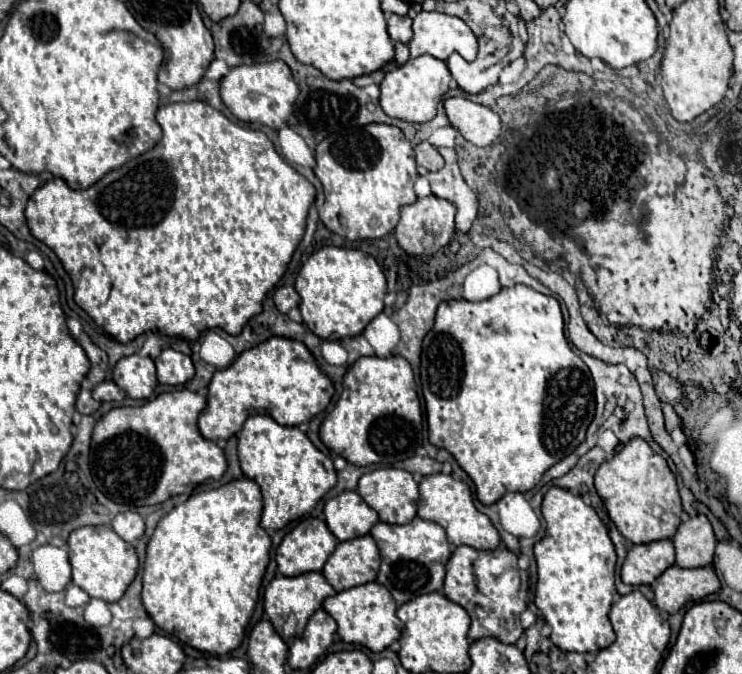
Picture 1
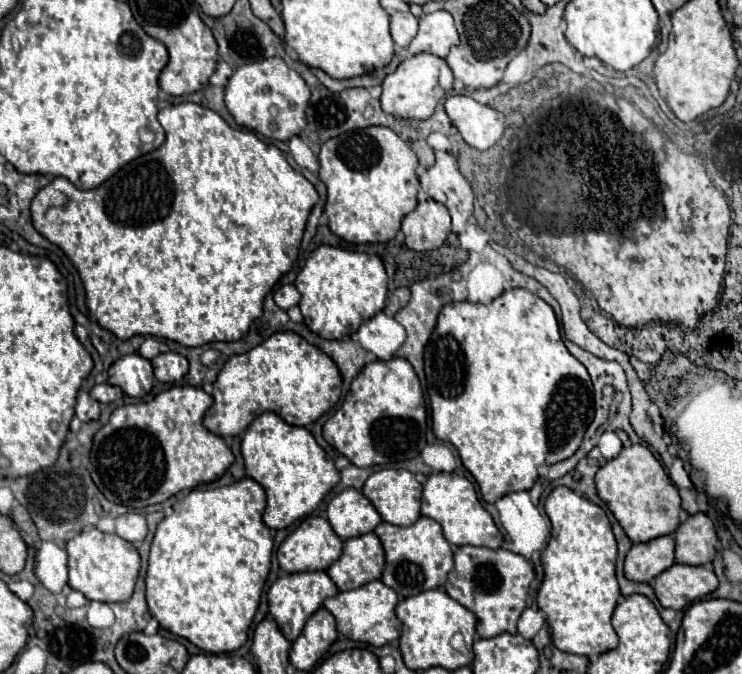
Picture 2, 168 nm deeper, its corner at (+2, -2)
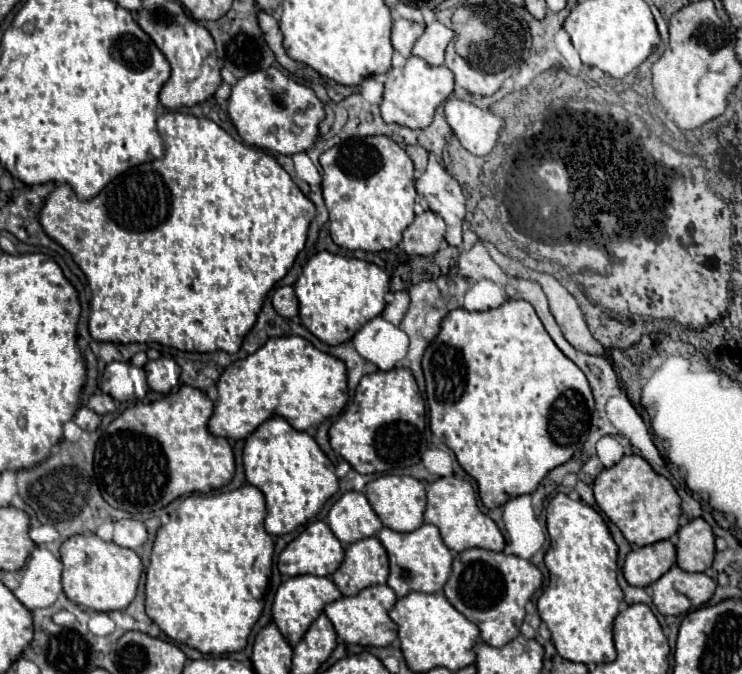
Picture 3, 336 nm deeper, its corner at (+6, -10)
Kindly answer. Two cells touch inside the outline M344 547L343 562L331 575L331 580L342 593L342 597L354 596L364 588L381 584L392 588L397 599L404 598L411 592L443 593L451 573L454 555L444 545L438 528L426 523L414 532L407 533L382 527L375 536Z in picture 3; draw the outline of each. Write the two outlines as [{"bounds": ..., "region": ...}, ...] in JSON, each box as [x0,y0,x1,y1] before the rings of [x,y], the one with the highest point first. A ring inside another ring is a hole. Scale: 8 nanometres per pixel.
[{"bounds":[375,523,453,599],"region":[[[423,523],[414,532],[400,533],[382,527],[375,534],[386,549],[389,561],[389,575],[386,585],[396,593],[397,599],[404,598],[411,592],[426,594],[443,593],[453,563],[451,552],[442,541],[438,528],[432,524]]]},{"bounds":[331,538,389,597],"region":[[[364,538],[344,547],[343,562],[331,575],[342,597],[354,596],[369,586],[386,584],[389,561],[378,538]]]}]

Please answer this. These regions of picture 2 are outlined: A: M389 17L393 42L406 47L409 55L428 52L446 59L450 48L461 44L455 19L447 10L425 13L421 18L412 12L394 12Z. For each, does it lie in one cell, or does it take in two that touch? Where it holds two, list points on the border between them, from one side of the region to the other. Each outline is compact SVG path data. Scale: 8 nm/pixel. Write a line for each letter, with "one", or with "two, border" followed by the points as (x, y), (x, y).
A: two, border (419, 18), (418, 29), (407, 47)

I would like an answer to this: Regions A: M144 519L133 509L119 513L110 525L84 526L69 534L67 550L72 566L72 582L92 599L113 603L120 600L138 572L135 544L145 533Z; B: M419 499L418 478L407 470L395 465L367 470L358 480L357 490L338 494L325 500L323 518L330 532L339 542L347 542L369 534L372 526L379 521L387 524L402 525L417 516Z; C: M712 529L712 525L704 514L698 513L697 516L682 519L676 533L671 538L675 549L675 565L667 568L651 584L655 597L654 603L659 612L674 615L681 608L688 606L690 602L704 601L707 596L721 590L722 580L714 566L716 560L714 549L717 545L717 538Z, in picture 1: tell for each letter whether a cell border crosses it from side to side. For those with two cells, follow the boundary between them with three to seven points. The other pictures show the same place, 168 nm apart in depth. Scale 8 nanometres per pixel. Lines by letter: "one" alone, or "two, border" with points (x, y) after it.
A: two, border (110, 525), (123, 539), (134, 544)
B: two, border (355, 490), (377, 514), (379, 520)
C: two, border (675, 565), (685, 568), (713, 565)

